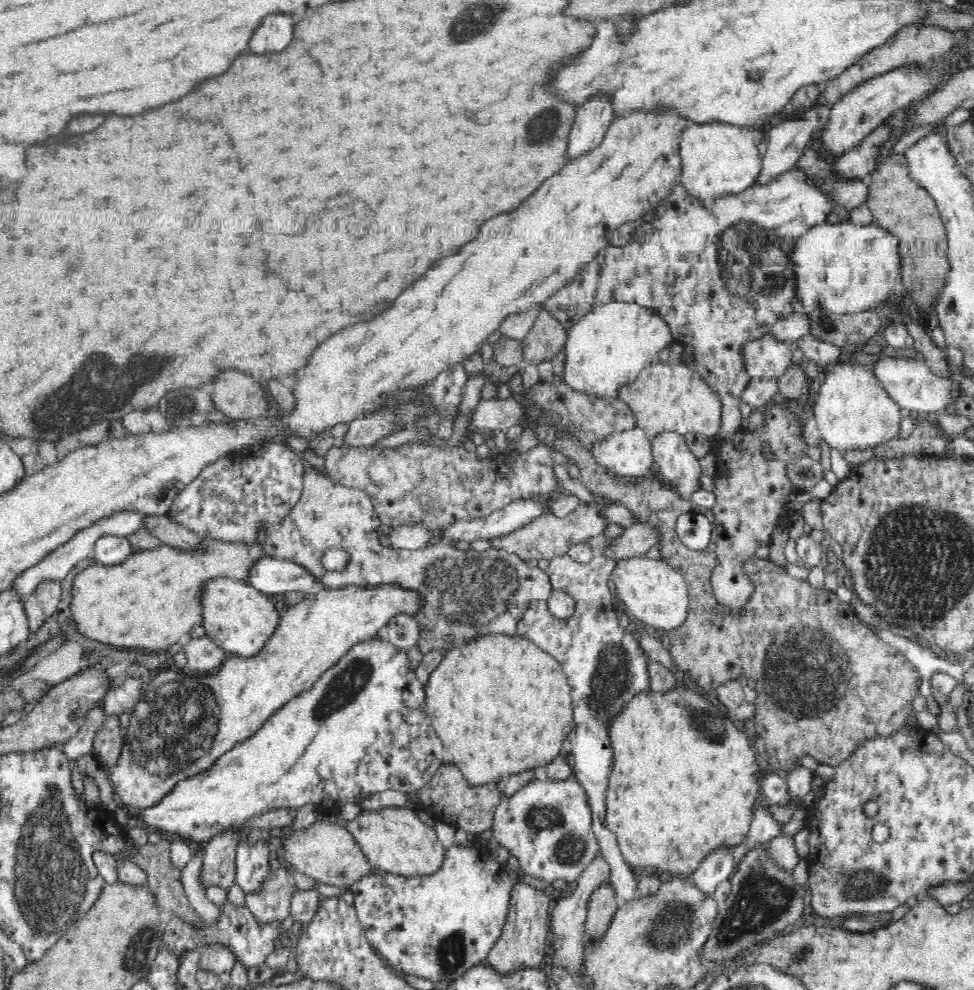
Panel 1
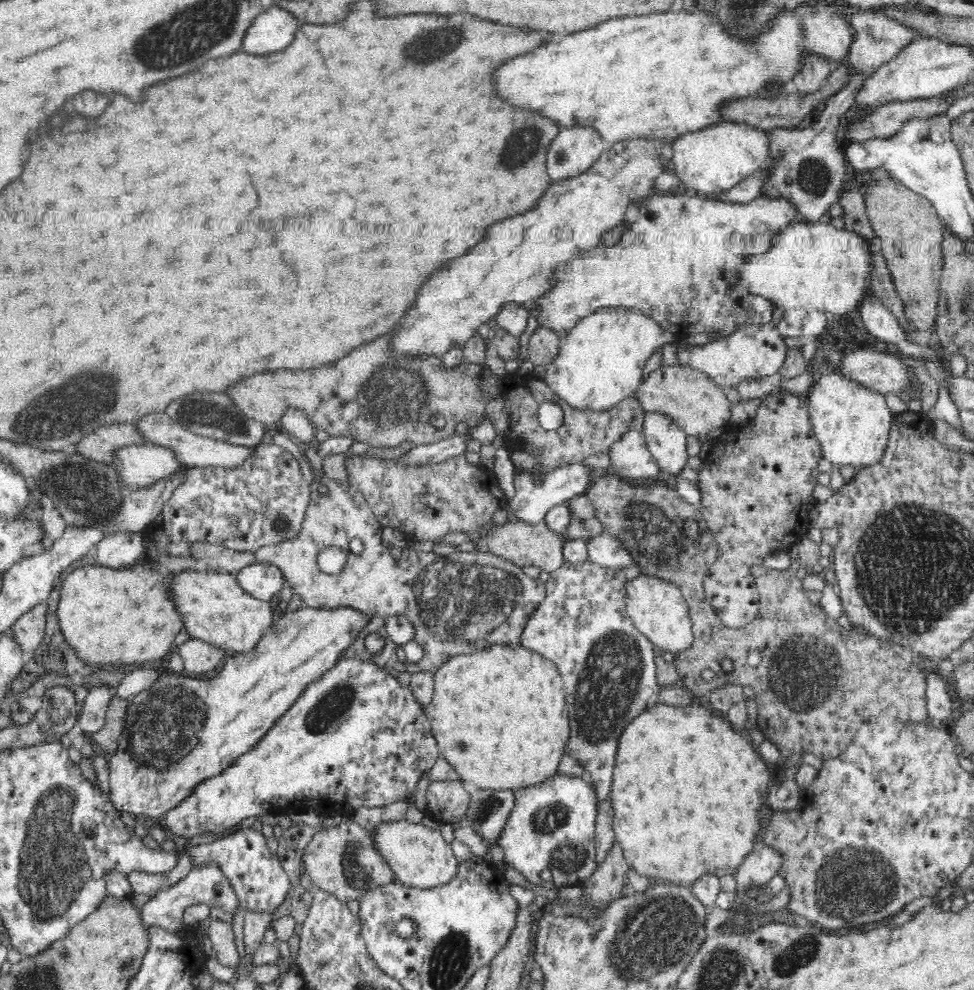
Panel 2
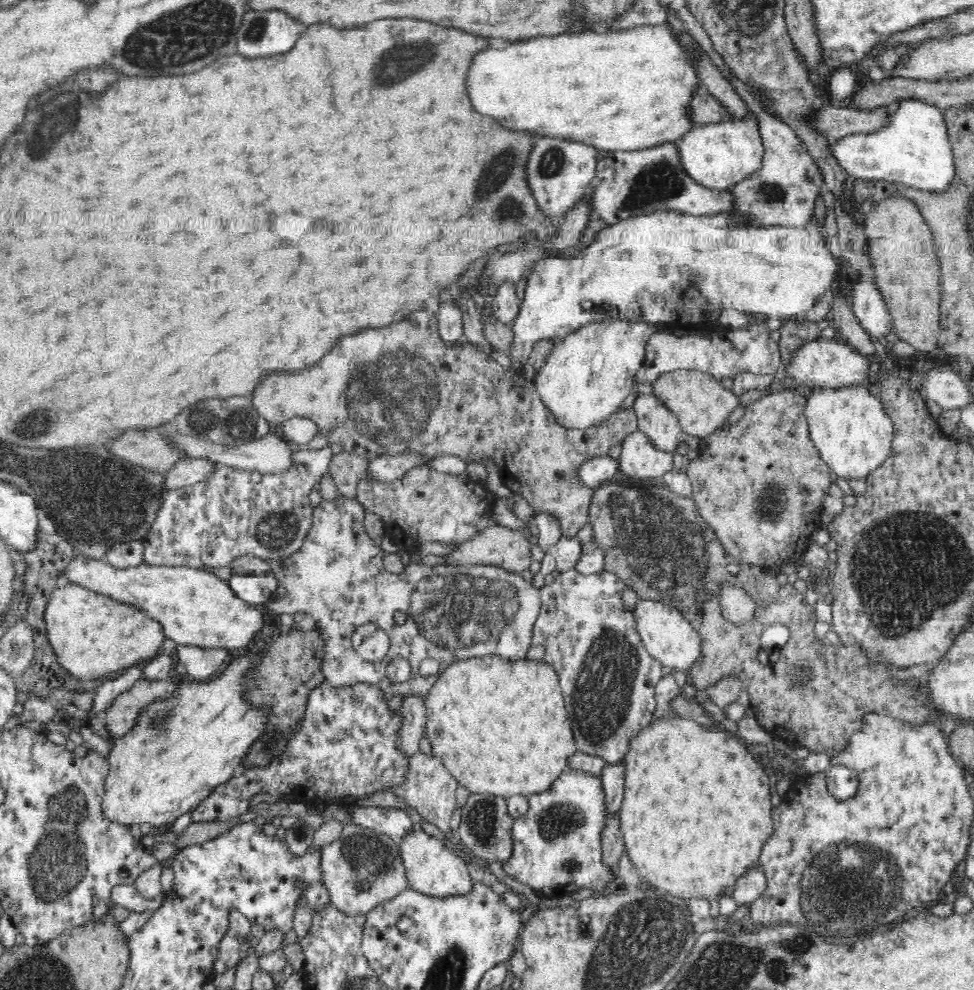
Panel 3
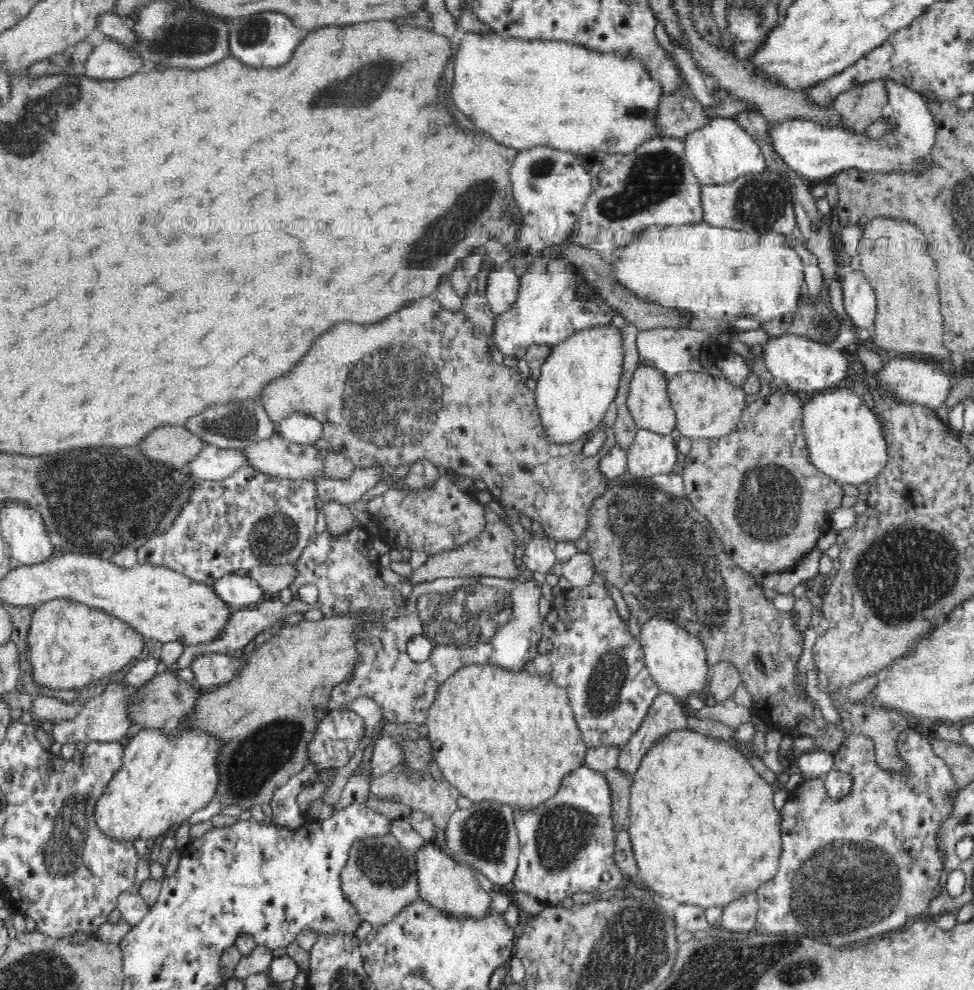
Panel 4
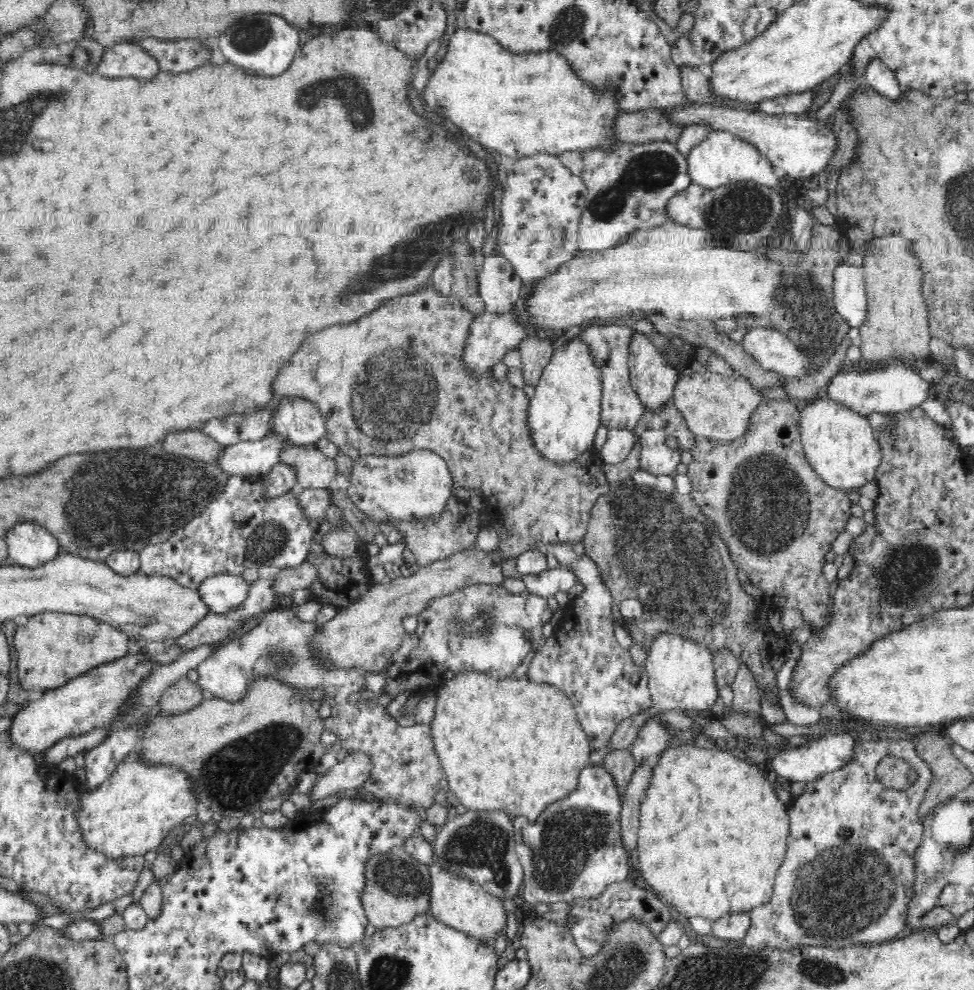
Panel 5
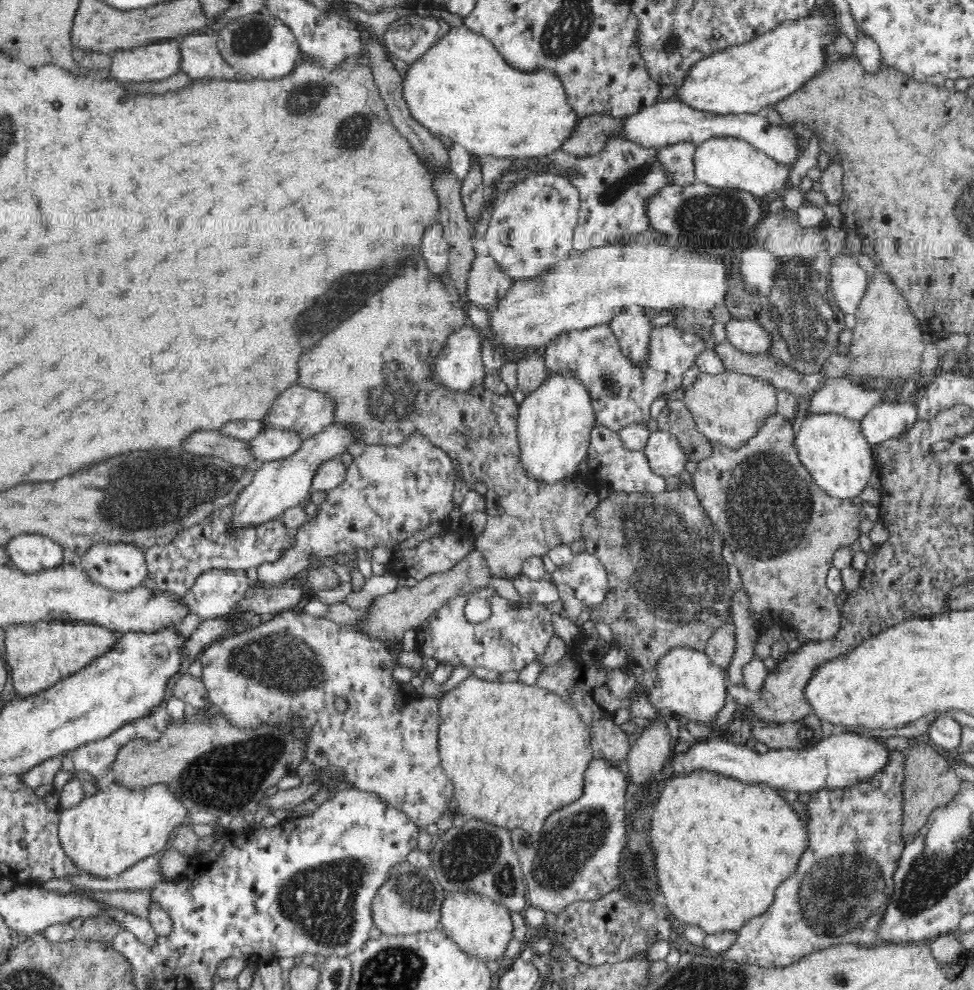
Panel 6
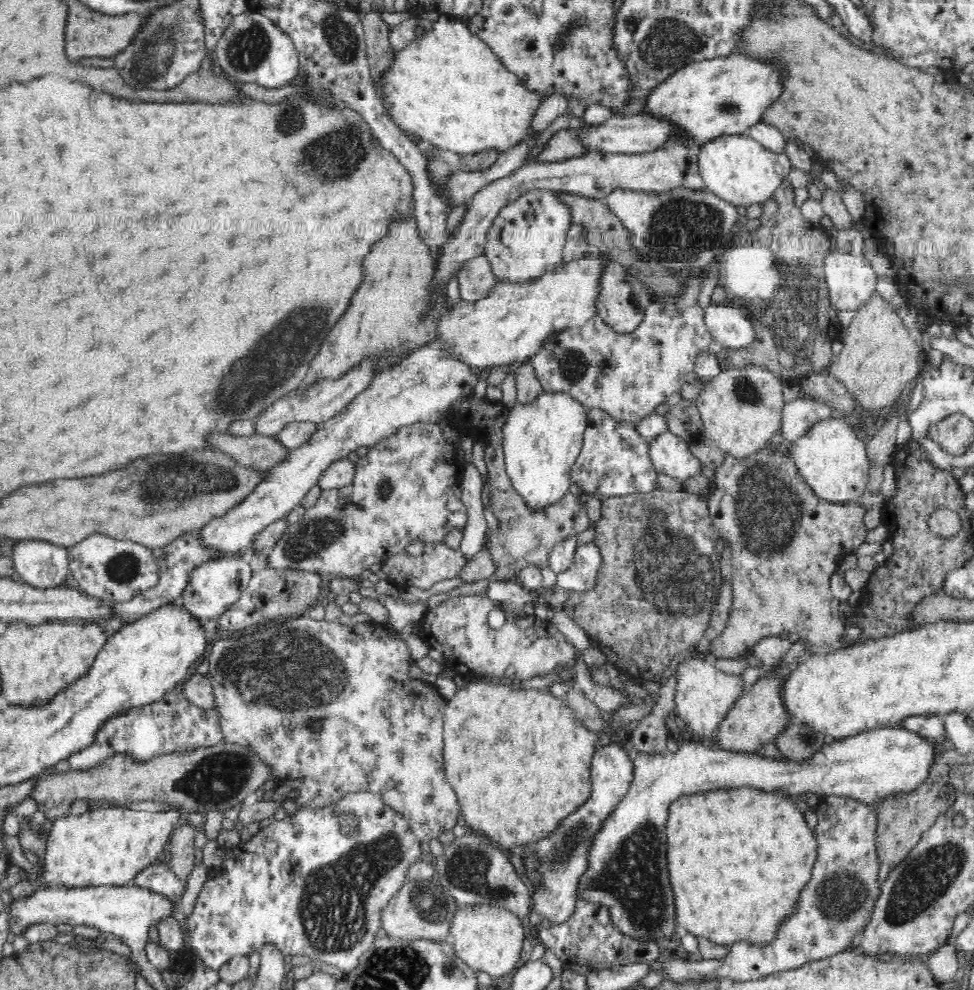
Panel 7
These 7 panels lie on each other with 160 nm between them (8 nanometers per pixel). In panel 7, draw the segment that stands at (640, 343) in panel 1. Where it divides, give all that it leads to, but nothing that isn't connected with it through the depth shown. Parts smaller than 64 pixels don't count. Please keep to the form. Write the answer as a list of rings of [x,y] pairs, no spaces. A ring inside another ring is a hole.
[[[543,390],[532,402],[516,402],[509,410],[508,422],[504,426],[503,444],[506,472],[514,489],[531,507],[549,505],[568,492],[572,483],[572,469],[583,447],[586,426],[588,426],[588,409],[566,391]]]

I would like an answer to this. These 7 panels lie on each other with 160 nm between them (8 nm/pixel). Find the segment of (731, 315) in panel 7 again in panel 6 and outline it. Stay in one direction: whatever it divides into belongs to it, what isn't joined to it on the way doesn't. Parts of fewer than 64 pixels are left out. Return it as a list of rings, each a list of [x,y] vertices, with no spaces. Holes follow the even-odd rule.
[[[731,318],[725,323],[727,341],[742,353],[772,355],[773,337],[756,322]]]

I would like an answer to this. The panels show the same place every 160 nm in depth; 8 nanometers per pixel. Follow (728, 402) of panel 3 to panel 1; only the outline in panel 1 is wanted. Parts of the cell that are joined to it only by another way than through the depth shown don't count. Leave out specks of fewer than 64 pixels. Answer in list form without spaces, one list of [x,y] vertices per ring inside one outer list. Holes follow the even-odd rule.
[[[657,362],[641,370],[640,374],[631,383],[620,385],[615,396],[631,410],[636,426],[649,436],[662,434],[662,432],[674,432],[680,435],[695,432],[714,438],[721,427],[720,399],[691,366],[674,362]]]

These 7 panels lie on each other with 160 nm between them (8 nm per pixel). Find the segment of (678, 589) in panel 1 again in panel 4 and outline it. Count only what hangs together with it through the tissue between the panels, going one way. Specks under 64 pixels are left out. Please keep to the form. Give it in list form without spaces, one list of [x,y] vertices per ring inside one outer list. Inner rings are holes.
[[[654,615],[641,624],[639,641],[646,666],[660,691],[672,692],[682,704],[685,704],[690,694],[702,696],[703,689],[709,682],[710,668],[701,639],[676,621],[664,615]]]

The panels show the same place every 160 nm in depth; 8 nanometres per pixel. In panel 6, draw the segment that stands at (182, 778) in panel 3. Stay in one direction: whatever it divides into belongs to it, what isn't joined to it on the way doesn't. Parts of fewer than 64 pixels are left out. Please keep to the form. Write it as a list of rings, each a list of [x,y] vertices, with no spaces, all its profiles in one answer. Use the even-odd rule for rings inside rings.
[[[111,779],[93,796],[82,798],[76,806],[59,814],[62,847],[85,871],[111,879],[150,855],[160,855],[172,830],[187,822],[186,805],[165,782],[130,787]]]

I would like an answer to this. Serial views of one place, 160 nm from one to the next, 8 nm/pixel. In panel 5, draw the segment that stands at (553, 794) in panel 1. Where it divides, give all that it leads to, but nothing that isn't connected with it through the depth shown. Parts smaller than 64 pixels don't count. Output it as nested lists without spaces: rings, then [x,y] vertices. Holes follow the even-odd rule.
[[[589,765],[579,772],[574,790],[546,805],[536,821],[522,824],[520,820],[516,828],[516,850],[523,866],[522,898],[533,905],[562,901],[571,904],[578,899],[596,898],[609,884],[625,881],[629,872],[628,852],[622,848],[620,814],[621,798],[612,775],[602,765]]]

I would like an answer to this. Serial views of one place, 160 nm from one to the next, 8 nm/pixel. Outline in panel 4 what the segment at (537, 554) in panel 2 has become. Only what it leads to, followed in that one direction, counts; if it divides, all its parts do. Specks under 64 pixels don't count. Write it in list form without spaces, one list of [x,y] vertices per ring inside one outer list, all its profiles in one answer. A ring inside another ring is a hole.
[[[492,515],[490,518],[482,532],[457,549],[429,554],[426,562],[413,570],[409,576],[410,584],[414,586],[416,583],[432,581],[440,577],[469,577],[470,575],[490,575],[507,579],[518,577],[519,568],[514,564],[516,534],[510,526],[504,527],[501,521],[494,519]]]

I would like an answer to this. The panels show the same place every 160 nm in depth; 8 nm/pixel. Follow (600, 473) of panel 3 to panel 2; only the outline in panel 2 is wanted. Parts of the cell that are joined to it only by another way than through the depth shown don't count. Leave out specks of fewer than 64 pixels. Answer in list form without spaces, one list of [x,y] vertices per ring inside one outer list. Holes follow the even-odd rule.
[[[582,463],[562,465],[552,469],[543,478],[541,484],[534,483],[534,478],[522,468],[514,466],[514,484],[516,494],[510,498],[504,506],[506,508],[507,518],[513,518],[514,521],[522,521],[533,525],[544,521],[546,512],[553,506],[566,504],[567,501],[576,495],[582,495],[588,485],[592,482],[594,471],[592,467],[582,465]]]

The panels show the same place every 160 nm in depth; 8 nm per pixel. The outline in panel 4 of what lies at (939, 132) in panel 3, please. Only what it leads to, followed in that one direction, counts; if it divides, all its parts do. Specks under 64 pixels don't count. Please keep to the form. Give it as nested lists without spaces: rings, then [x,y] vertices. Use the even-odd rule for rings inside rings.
[[[884,78],[888,87],[888,114],[892,127],[877,141],[850,128],[820,126],[807,120],[788,120],[770,126],[772,143],[786,164],[806,182],[830,178],[841,171],[856,169],[866,174],[924,174],[934,166],[937,122],[920,92]]]

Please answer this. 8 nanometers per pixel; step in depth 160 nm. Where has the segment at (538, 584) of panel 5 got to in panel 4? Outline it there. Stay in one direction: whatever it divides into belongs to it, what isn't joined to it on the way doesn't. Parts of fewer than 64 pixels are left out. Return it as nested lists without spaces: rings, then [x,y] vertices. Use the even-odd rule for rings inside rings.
[[[589,551],[575,552],[566,562],[556,562],[550,570],[556,576],[564,575],[571,586],[584,586],[595,578],[596,567]]]

